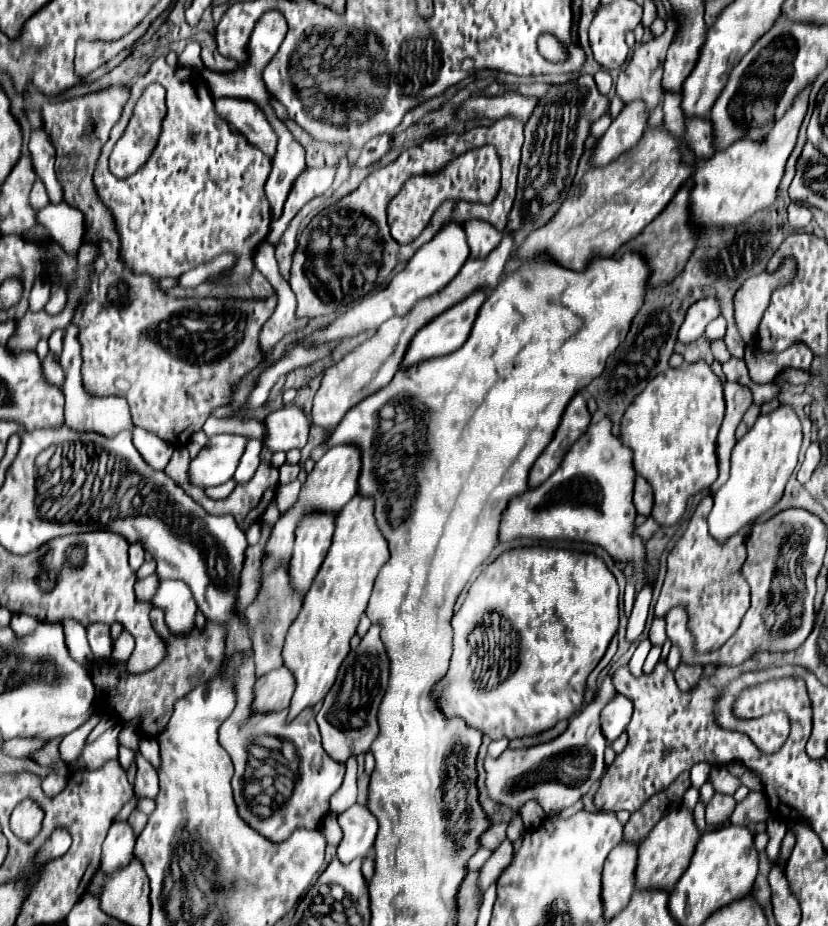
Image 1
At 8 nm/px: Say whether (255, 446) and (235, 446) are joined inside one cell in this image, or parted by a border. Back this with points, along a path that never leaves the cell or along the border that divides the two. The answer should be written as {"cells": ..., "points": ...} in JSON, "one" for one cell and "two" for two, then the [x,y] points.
{"cells":"two","points":[[233,479],[237,466],[239,465],[239,462],[241,461],[243,454],[245,453],[245,448],[248,444],[248,439]]}

